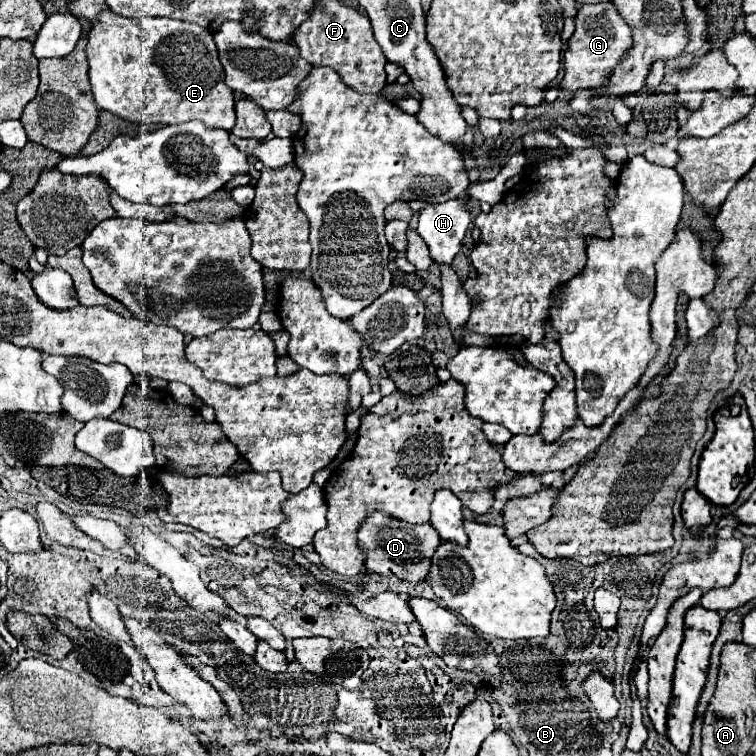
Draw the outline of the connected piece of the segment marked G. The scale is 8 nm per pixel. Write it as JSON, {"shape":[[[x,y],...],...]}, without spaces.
{"shape":[[[611,1],[581,5],[575,17],[575,31],[567,41],[567,51],[563,55],[563,79],[559,83],[559,89],[563,93],[575,93],[581,87],[601,89],[603,85],[607,85],[609,75],[623,61],[623,57],[629,53],[631,47],[633,47],[631,27],[623,23],[621,15],[615,11]]]}

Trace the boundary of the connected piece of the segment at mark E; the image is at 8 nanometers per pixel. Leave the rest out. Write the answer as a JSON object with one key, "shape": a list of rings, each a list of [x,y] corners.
{"shape":[[[109,7],[99,13],[99,21],[93,23],[87,35],[87,61],[89,61],[89,81],[95,103],[99,109],[111,111],[113,115],[135,121],[135,123],[183,123],[189,119],[199,119],[207,127],[227,129],[235,125],[233,91],[225,85],[223,67],[217,57],[217,47],[211,31],[175,19],[163,17],[143,17],[139,21],[127,19]]]}

